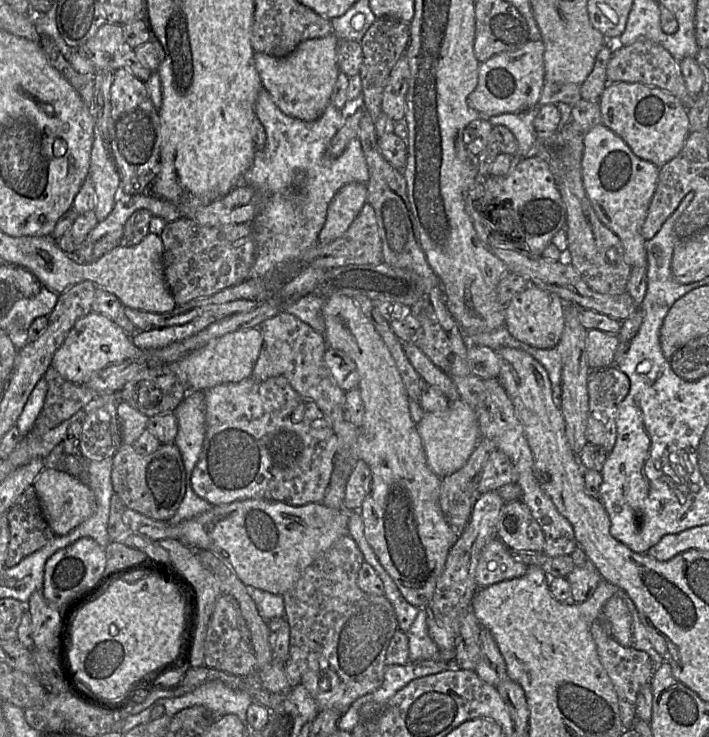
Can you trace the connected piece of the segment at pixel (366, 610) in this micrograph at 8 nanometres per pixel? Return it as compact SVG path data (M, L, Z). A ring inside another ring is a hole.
M349 534L340 537L283 595L285 619L290 628L289 655L301 674L301 684L318 706L318 713L333 709L344 713L360 697L379 689L384 681L386 653L398 620L392 604L382 596L363 592L357 585L363 553Z

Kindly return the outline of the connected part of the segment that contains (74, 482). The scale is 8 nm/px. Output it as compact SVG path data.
M46 467L33 483L45 520L56 536L68 534L88 519L96 510L96 498L92 490L71 474Z

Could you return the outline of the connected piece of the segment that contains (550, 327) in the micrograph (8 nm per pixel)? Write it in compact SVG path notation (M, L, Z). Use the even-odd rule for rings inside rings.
M530 284L515 295L505 307L505 326L518 341L540 349L555 348L565 324L566 303L555 293Z

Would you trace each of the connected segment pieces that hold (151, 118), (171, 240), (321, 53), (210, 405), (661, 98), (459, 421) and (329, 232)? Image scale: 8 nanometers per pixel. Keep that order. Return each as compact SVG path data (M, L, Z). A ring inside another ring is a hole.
M124 68L113 73L109 134L109 151L120 177L120 191L127 195L148 192L161 167L161 121L145 83Z
M181 217L168 222L160 236L165 279L177 306L212 296L251 277L256 252L252 223L208 227Z
M335 32L322 38L301 42L288 56L274 57L255 52L255 65L264 86L280 110L303 121L315 121L331 102L334 86L341 72L337 60L339 37Z
M282 376L272 377L266 381L255 381L251 377L239 383L221 384L204 391L205 394L205 436L199 459L192 471L191 485L194 492L212 506L226 505L235 501L258 499L283 502L291 506L303 506L310 503L321 503L325 497L333 471L333 459L337 451L337 437L324 413L310 399L302 397ZM312 422L322 422L318 428L312 427Z
M640 83L608 84L599 105L602 125L620 137L640 159L661 168L682 150L690 133L687 108L673 95Z
M462 399L451 402L444 411L425 412L416 427L423 443L427 464L441 479L461 469L467 463L482 438L476 411Z
M352 182L344 185L332 199L318 242L328 244L341 237L356 219L367 201L367 185Z

